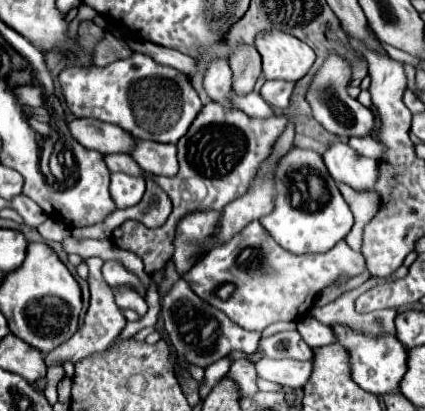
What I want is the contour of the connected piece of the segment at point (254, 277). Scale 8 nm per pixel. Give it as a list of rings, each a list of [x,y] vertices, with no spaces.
[[[252,221],[250,225],[246,225],[246,229],[242,229],[242,233],[236,233],[236,237],[232,237],[230,241],[216,245],[212,251],[208,251],[202,257],[202,261],[196,261],[196,265],[184,275],[184,279],[190,283],[196,295],[204,297],[204,301],[210,303],[212,307],[218,307],[220,311],[224,311],[236,325],[240,325],[242,329],[262,332],[264,327],[268,327],[274,321],[296,321],[296,319],[306,317],[306,313],[310,311],[314,303],[314,297],[322,289],[332,285],[342,275],[356,277],[356,275],[362,275],[364,271],[366,271],[366,263],[364,263],[362,253],[352,251],[346,245],[346,241],[340,241],[326,253],[294,255],[282,249],[266,233],[266,229],[262,229],[258,221]]]

